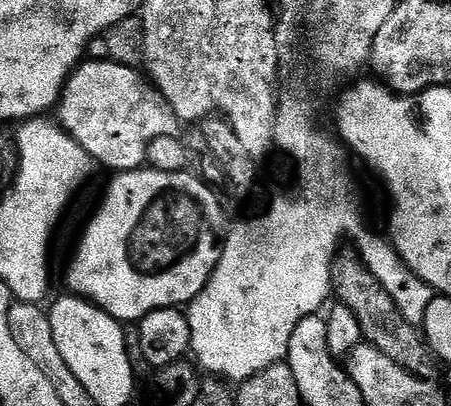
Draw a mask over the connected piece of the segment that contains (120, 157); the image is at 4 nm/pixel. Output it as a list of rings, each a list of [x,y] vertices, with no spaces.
[[[108,61],[89,62],[78,66],[61,92],[55,107],[59,126],[93,158],[94,164],[102,163],[113,173],[138,170],[155,137],[178,134],[177,114],[140,70]]]

